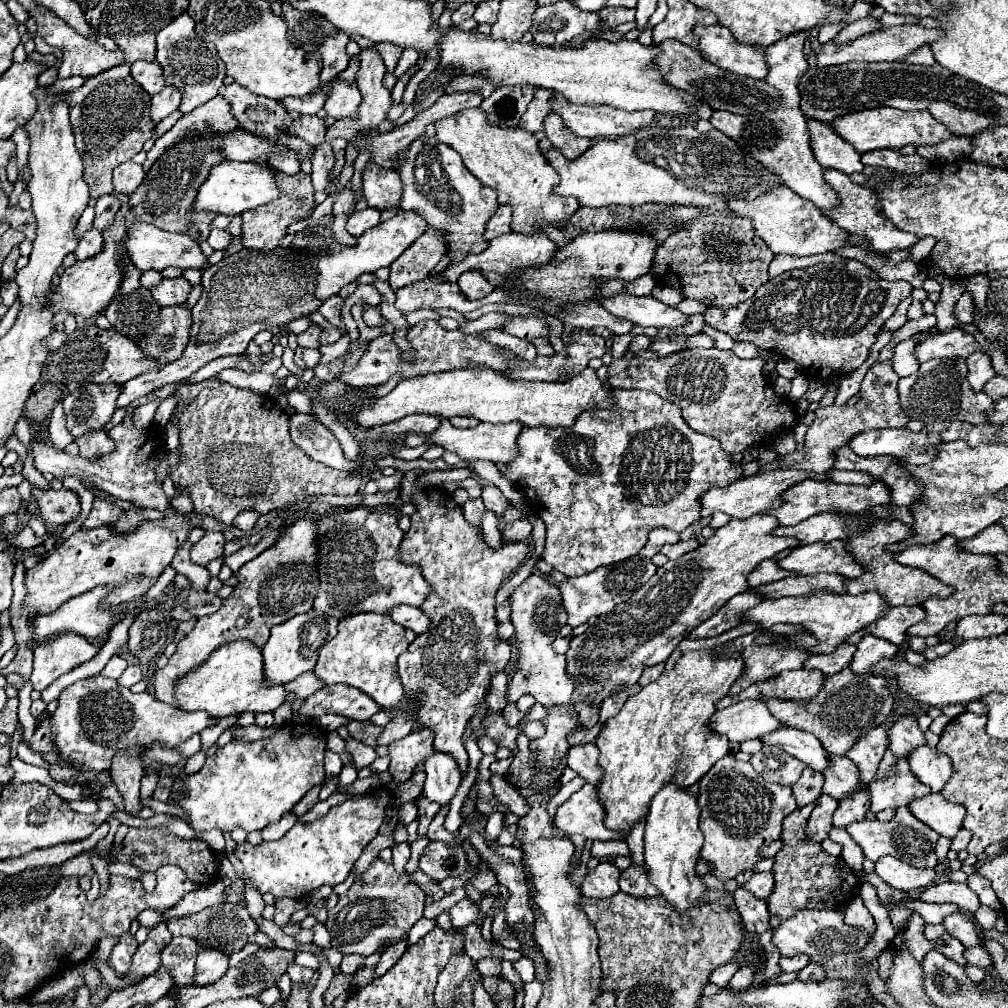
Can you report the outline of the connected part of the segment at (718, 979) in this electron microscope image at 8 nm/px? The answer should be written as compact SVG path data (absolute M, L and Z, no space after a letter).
M730 962L730 964L724 964L724 966L718 966L714 972L712 972L712 976L710 976L710 982L714 982L716 986L726 986L728 984L728 980L730 980L730 976L736 972L736 962Z

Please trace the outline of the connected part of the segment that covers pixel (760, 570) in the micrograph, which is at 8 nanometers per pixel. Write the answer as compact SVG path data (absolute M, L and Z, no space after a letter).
M764 560L758 564L758 568L752 572L752 576L748 576L748 584L750 588L758 588L762 584L770 584L770 582L776 582L784 576L800 576L798 572L784 572L782 568L778 568L778 564L774 560Z

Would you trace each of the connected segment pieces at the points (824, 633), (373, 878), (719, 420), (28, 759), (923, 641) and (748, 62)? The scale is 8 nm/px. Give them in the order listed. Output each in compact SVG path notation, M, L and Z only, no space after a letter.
M824 592L824 594L796 596L796 598L784 596L784 598L778 598L778 600L768 598L768 600L760 602L758 606L754 606L752 610L748 610L748 622L758 622L762 630L768 630L778 622L802 626L806 632L814 634L820 640L820 644L814 648L818 654L808 658L808 668L818 668L826 676L830 676L834 672L842 672L844 668L848 668L850 660L856 652L856 646L848 644L846 638L850 634L858 632L860 628L876 622L880 616L884 616L884 612L888 612L888 602L878 592L866 592L866 594L858 594L858 596L852 596L852 594L840 594L838 596L838 594Z
M376 860L360 878L354 880L346 894L338 896L338 904L328 912L326 928L334 946L342 954L360 954L366 958L404 940L414 922L422 918L424 902L424 892L420 892L406 872L398 874L392 864Z
M692 348L654 360L638 356L612 360L606 382L610 388L642 388L666 400L678 398L682 418L692 430L720 440L726 454L738 454L796 422L792 402L786 396L778 396L772 384L762 384L762 366L762 358L742 360L734 352L718 348Z
M23 739L18 744L17 757L29 764L41 766L46 769L49 767L49 763L44 761L40 754L35 753L33 750L31 750Z
M930 636L930 638L910 638L908 640L908 646L914 650L914 652L924 652L926 648L930 648L930 646L936 646L940 642L940 638L938 636Z
M714 24L714 26L698 26L694 30L700 36L700 54L714 62L716 66L736 72L738 76L748 78L764 78L768 76L768 62L766 62L766 48L754 44L740 44L728 32L728 28Z

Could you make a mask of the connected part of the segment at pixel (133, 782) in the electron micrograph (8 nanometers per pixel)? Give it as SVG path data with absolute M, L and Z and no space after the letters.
M132 746L132 748L124 748L120 752L116 752L116 756L112 758L112 780L118 788L118 792L124 798L126 804L126 812L136 816L142 810L140 804L140 778L142 778L142 760L136 760L136 756L140 756L144 748L140 746Z

